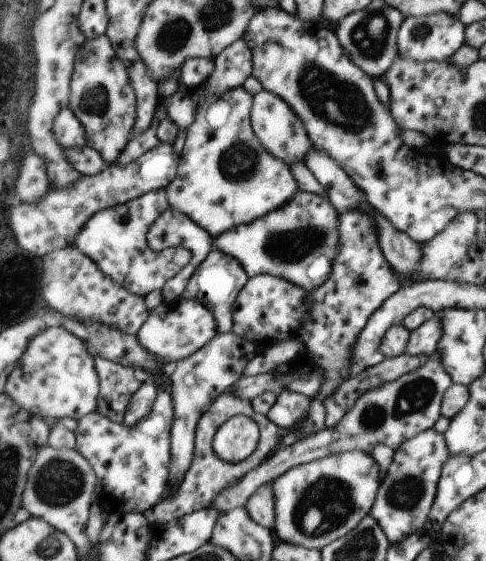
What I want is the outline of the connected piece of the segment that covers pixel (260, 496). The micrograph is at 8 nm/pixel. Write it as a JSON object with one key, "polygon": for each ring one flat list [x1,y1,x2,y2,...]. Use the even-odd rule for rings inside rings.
{"polygon":[[264,483,262,487,258,487,246,501,246,511,248,515,264,529,274,527,274,519,276,519,276,505,274,505,276,497,274,497,274,489,272,483]]}

